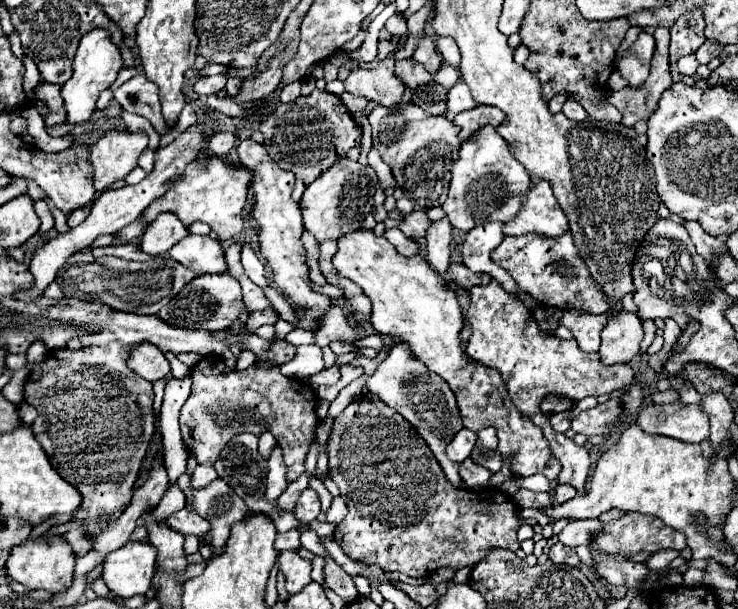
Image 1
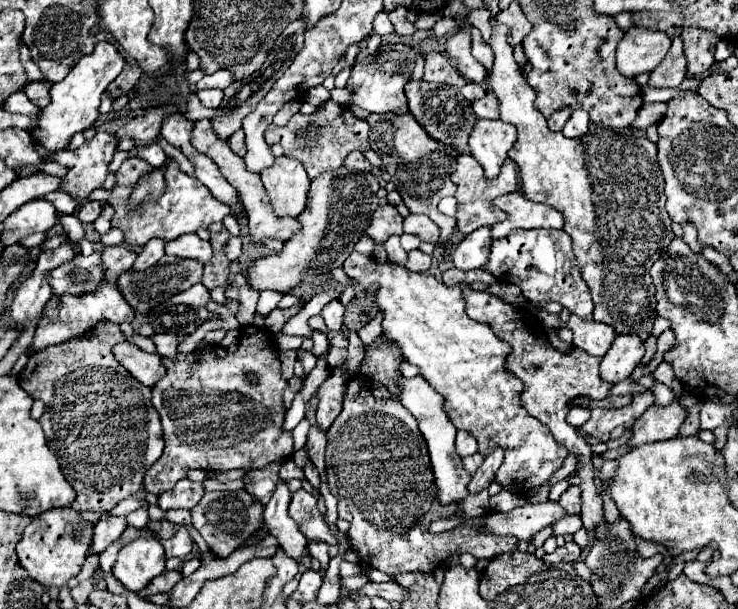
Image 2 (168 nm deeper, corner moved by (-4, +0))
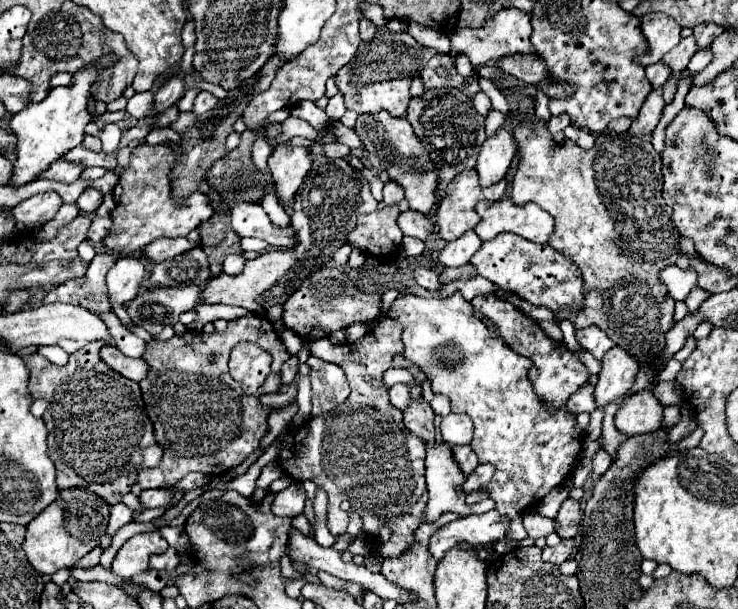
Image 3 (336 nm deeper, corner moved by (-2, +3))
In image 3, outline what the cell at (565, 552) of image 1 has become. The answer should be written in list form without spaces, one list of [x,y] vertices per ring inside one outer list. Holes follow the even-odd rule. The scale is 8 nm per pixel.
[[[561,540],[557,546],[545,546],[543,548],[543,560],[559,566],[565,560],[569,560],[571,552],[573,552],[573,540]]]

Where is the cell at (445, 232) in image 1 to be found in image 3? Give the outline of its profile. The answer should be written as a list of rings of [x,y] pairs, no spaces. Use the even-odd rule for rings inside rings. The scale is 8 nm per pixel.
[[[389,112],[361,114],[355,124],[355,134],[363,142],[363,148],[381,160],[381,170],[387,170],[389,178],[403,186],[409,206],[421,214],[429,214],[437,202],[435,188],[439,172],[433,168],[429,154],[421,148],[421,142],[417,140],[407,118],[393,118]]]

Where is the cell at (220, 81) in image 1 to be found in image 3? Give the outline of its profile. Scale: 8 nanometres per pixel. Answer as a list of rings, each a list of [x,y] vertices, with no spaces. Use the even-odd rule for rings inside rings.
[[[201,90],[201,92],[197,94],[197,98],[195,98],[195,104],[193,104],[193,114],[201,116],[203,112],[211,110],[215,104],[217,104],[217,98],[215,98],[211,92],[205,92],[205,90]]]

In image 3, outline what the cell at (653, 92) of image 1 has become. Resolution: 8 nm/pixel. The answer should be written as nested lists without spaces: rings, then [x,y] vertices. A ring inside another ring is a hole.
[[[693,36],[683,38],[683,40],[681,40],[681,42],[671,50],[671,52],[665,54],[663,62],[669,64],[669,66],[673,68],[673,72],[685,70],[687,64],[689,64],[689,60],[693,58],[693,54],[695,54],[697,50],[699,50],[699,48],[697,48],[697,42],[693,40]]]

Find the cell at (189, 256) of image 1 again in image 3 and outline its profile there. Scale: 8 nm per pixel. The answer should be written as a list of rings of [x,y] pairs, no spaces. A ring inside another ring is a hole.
[[[161,238],[161,240],[155,240],[153,244],[147,244],[145,250],[141,252],[141,256],[151,260],[153,264],[157,264],[157,262],[171,260],[173,256],[179,256],[195,246],[197,244],[189,242],[187,238]]]

